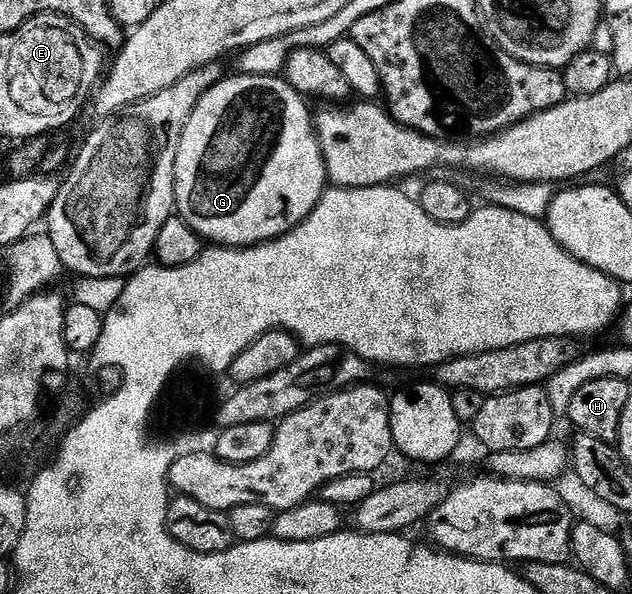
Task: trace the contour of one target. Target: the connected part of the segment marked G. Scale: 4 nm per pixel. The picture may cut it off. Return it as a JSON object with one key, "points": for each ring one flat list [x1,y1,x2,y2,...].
{"points":[[247,74,226,76,217,84,210,87,197,101,195,111,187,123,187,127,181,136,181,142,177,148,177,162,175,163,175,183,177,184,176,212,189,224,198,235,206,242,217,247,232,247,244,249,255,245,263,245,267,241,273,241,276,237,282,237,290,233,296,225,301,225,311,215,311,211,321,202,321,196,327,188,327,174,325,172,325,160,321,145,317,142,315,117,305,106,306,98,298,93,294,85,289,84,284,76,265,76,263,74]]}

